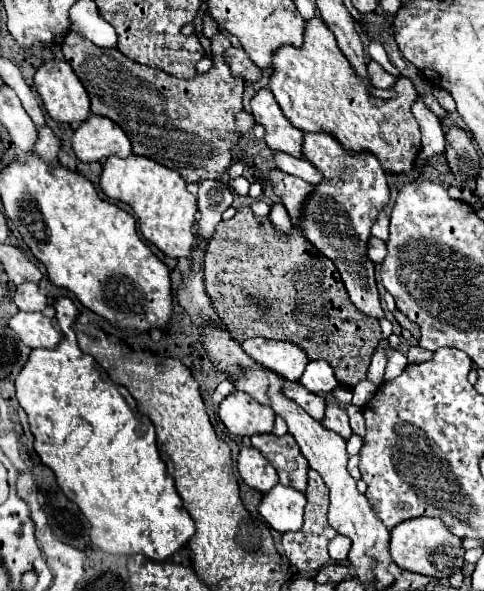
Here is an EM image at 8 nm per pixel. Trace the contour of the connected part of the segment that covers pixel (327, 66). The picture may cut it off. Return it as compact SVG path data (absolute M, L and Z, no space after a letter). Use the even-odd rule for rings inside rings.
M318 16L308 20L302 50L284 46L274 54L270 90L288 122L298 130L332 134L346 152L370 152L378 158L384 170L396 176L408 174L414 168L422 144L418 122L410 112L412 102L418 98L412 82L400 78L394 84L394 92L398 92L394 100L372 96L368 82L352 70L338 48L334 34Z

